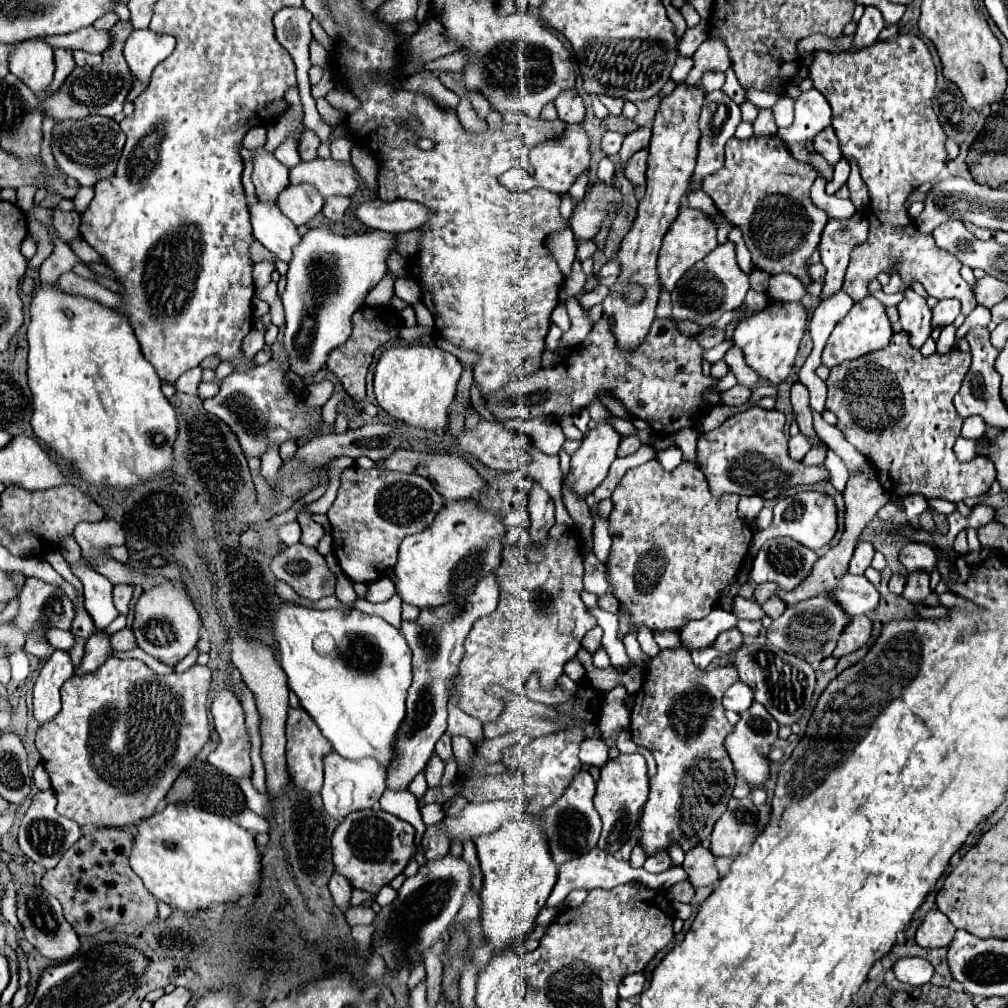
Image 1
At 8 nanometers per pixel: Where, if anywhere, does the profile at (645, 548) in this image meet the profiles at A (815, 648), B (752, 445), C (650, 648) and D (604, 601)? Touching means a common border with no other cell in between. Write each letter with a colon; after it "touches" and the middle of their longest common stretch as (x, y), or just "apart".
A: apart
B: touches (710, 487)
C: touches (646, 627)
D: touches (618, 601)

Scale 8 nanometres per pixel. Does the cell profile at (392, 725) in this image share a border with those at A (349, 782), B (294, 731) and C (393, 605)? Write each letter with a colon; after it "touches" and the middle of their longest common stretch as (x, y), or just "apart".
A: touches (360, 756)
B: touches (318, 728)
C: touches (378, 616)

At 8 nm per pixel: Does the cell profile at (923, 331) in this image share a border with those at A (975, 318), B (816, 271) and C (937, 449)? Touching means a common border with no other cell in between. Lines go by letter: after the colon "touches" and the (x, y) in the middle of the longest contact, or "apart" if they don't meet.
A: apart
B: apart
C: touches (908, 339)

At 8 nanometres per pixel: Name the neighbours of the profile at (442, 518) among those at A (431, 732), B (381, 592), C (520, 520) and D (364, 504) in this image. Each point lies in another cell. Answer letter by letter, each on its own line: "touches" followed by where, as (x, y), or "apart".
A: touches (459, 598)
B: touches (395, 587)
C: touches (503, 523)
D: touches (414, 533)

